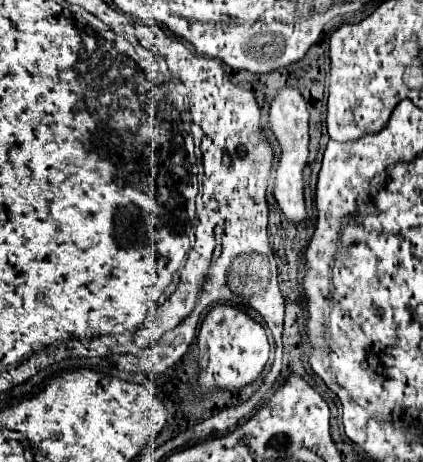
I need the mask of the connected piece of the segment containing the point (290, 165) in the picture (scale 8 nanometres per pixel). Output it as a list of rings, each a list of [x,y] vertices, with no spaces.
[[[286,85],[278,89],[278,93],[270,103],[268,127],[280,149],[278,165],[274,171],[274,199],[282,209],[282,213],[288,217],[288,221],[302,221],[306,219],[302,171],[308,163],[308,109],[296,87]]]

